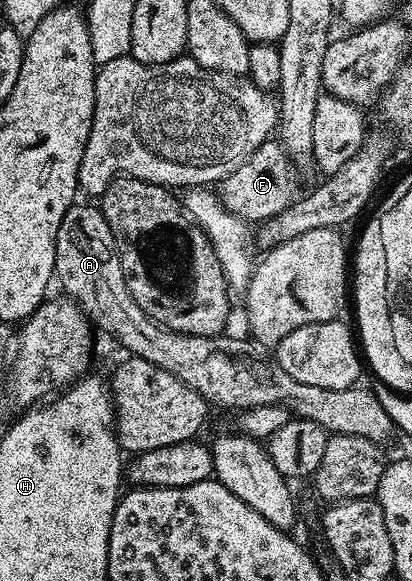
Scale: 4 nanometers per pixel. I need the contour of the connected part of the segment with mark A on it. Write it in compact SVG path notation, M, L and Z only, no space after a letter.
M74 204L63 216L59 234L55 238L56 283L66 297L87 315L96 327L114 336L129 356L138 356L191 386L210 405L244 410L255 406L283 406L294 417L310 420L334 436L367 438L379 445L386 443L395 425L379 398L368 387L354 386L343 390L323 390L323 386L307 386L295 382L287 370L278 366L276 359L264 360L245 349L241 340L230 334L211 336L185 336L156 324L131 298L119 262L117 241L103 218L100 207Z

